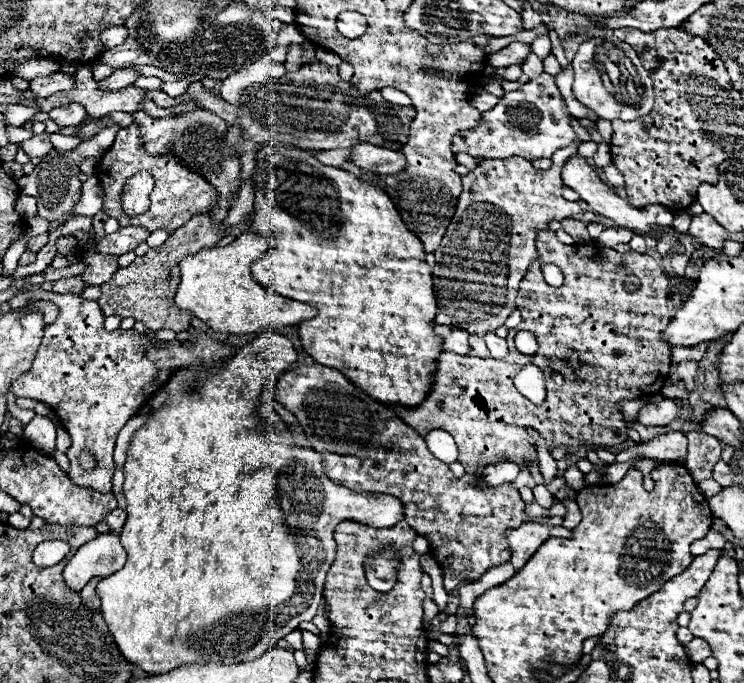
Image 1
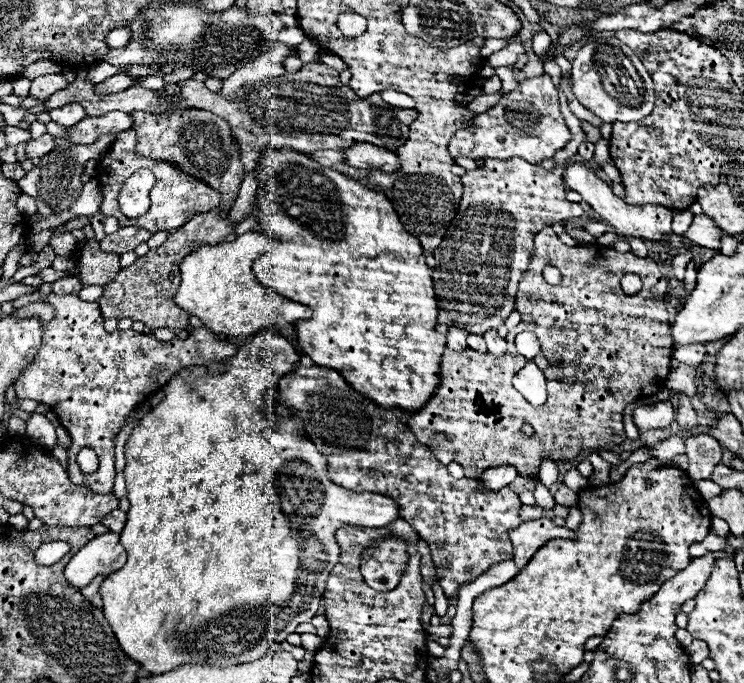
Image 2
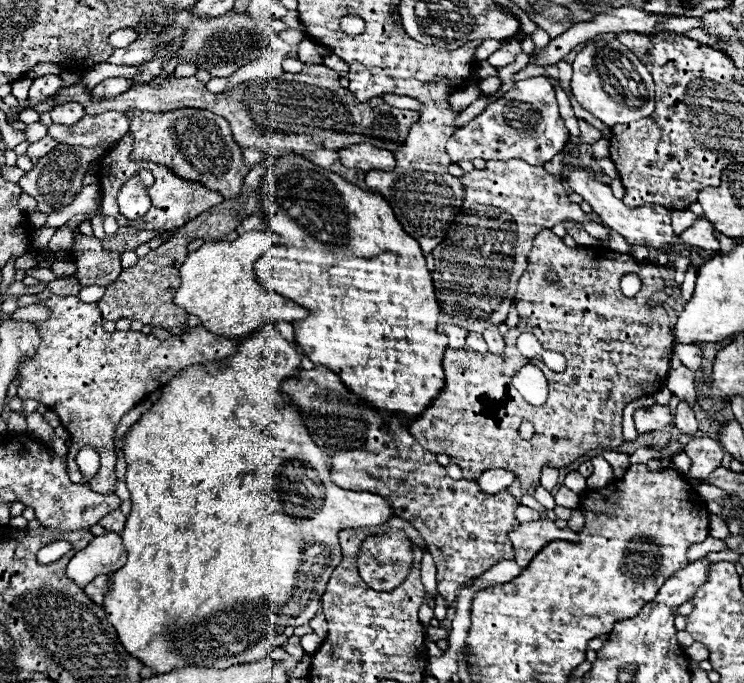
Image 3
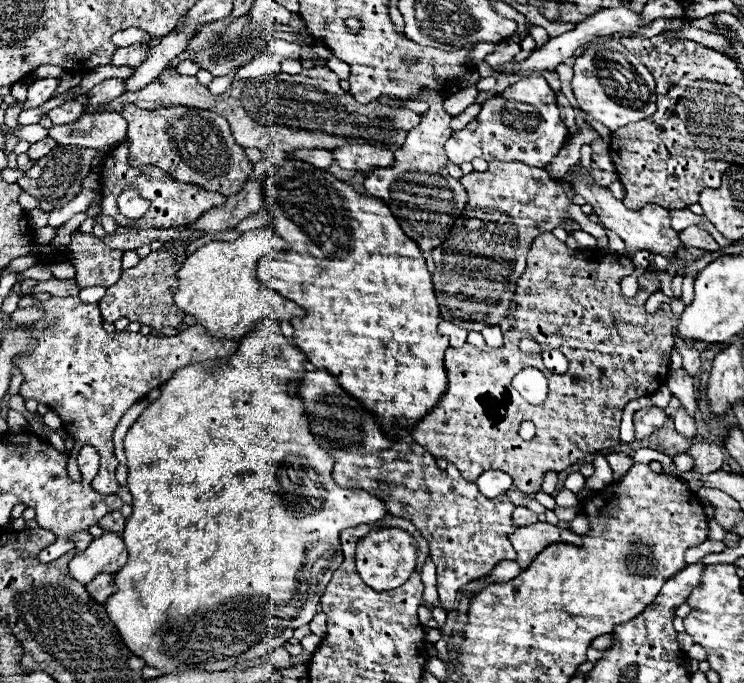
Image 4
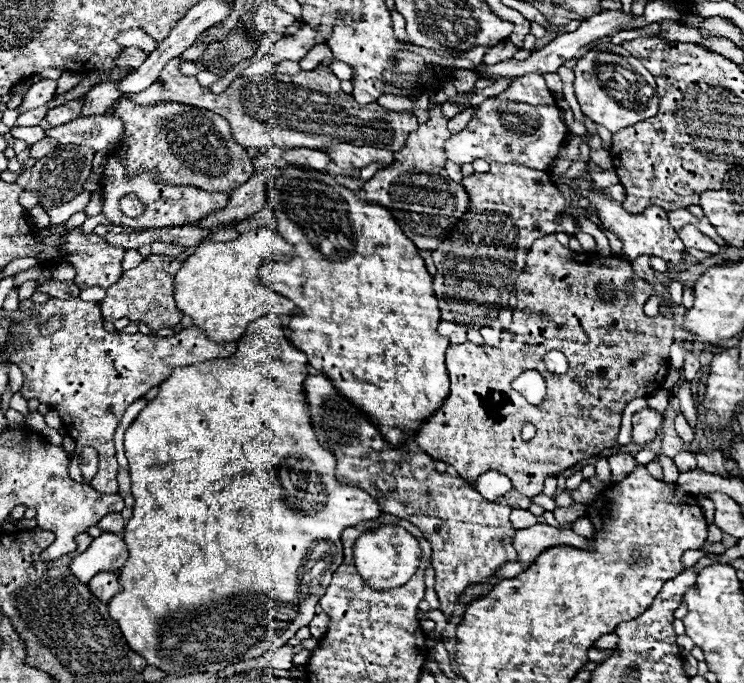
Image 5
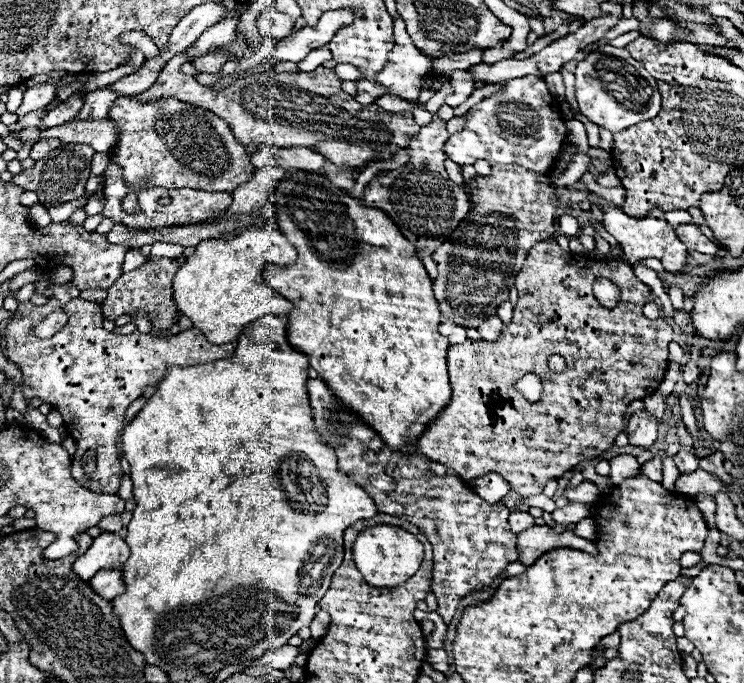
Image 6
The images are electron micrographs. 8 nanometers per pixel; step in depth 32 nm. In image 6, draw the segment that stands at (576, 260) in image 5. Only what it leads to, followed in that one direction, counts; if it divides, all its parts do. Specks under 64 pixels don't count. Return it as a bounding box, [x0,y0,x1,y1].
[418,238,674,496]

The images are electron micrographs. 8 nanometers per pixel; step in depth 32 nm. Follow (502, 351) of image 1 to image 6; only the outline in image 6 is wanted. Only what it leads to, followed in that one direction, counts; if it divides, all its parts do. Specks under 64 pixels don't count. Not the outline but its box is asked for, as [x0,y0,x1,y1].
[478,316,502,342]

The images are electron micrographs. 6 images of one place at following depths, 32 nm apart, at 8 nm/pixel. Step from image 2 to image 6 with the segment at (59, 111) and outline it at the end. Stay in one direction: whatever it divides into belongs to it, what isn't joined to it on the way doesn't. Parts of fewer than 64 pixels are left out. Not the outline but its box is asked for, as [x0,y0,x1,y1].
[42,92,86,128]

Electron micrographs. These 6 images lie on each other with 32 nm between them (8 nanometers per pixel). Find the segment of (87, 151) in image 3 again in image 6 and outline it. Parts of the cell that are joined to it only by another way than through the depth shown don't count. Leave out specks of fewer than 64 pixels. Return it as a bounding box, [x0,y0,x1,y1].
[12,144,94,208]

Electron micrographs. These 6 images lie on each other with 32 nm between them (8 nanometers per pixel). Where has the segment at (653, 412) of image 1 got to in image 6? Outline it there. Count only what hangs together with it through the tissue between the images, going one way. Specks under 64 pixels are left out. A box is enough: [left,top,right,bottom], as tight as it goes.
[626,412,658,448]

